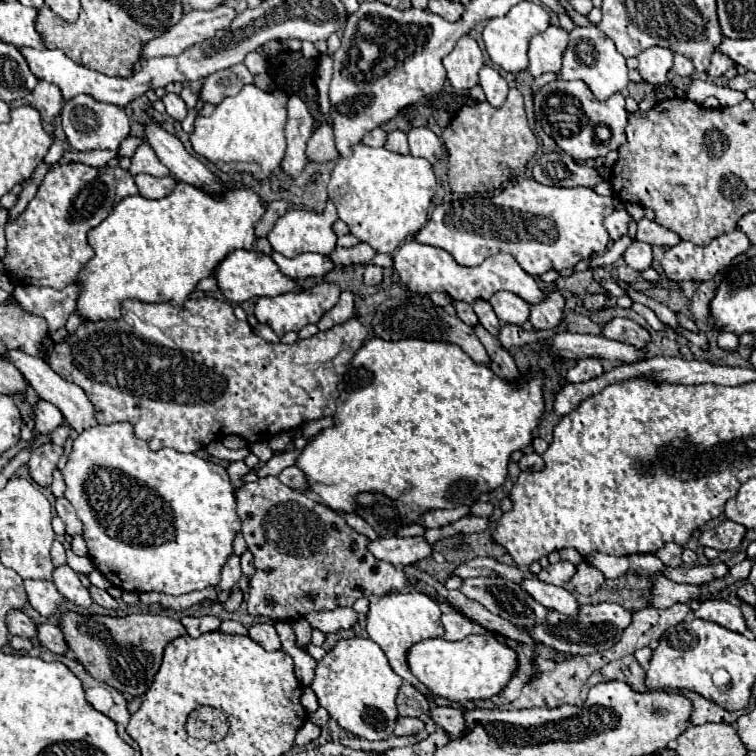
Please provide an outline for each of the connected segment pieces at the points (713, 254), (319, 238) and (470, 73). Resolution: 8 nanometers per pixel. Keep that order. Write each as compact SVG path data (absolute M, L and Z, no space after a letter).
M733 231L733 233L725 233L725 235L719 235L715 237L709 245L705 247L699 247L699 245L693 245L691 241L681 241L679 245L671 247L665 251L665 257L663 257L663 269L665 269L665 275L673 281L709 281L713 279L719 271L723 271L731 261L733 257L745 253L747 249L751 247L749 239L741 233L741 231Z
M328 201L323 213L291 209L275 223L275 227L269 231L267 239L269 239L271 247L277 253L281 253L283 257L295 257L295 255L301 255L301 253L331 255L335 251L335 247L337 247L337 235L333 233L333 223L338 219L337 209L331 201Z
M463 35L455 49L443 59L447 79L455 89L471 89L477 85L477 73L483 67L483 53L475 39Z

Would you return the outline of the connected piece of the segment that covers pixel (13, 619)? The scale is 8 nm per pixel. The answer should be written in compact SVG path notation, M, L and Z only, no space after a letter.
M11 611L11 615L7 615L7 625L11 635L19 635L37 643L37 627L23 611Z

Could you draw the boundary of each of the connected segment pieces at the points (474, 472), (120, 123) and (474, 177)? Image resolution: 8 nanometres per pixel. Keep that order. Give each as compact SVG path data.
M373 337L363 343L359 349L359 355L353 357L347 373L337 385L339 399L335 401L337 409L333 413L333 427L321 429L315 437L307 441L303 451L299 453L295 465L305 473L307 479L307 489L313 491L323 505L337 513L355 513L355 499L361 493L379 493L391 501L391 509L397 513L397 523L415 523L423 513L433 511L433 509L455 509L461 505L471 505L479 499L479 495L489 493L497 487L503 485L507 477L507 463L513 451L527 447L533 441L533 431L539 425L539 417L543 413L543 377L539 371L529 369L529 373L535 373L531 381L519 381L519 383L509 383L499 379L489 367L473 363L473 359L463 353L459 347L451 343L439 343L439 341L423 341L423 339L403 339L403 341L385 341L379 337Z
M77 95L65 101L61 109L61 123L67 135L69 145L75 151L91 151L91 149L117 149L121 141L129 135L129 117L125 109L115 107L111 103L95 101L91 95Z
M509 89L503 107L495 109L487 101L463 107L449 127L443 131L443 143L449 159L449 185L453 193L481 193L499 189L511 177L525 173L527 161L537 151L537 139L529 129L523 97L517 89Z

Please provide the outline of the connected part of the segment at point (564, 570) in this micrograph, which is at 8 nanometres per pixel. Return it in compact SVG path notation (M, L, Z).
M559 561L555 565L549 565L547 569L543 569L539 575L535 575L539 581L543 583L551 583L551 585L567 585L571 581L571 577L575 575L575 565L567 563L567 561Z

